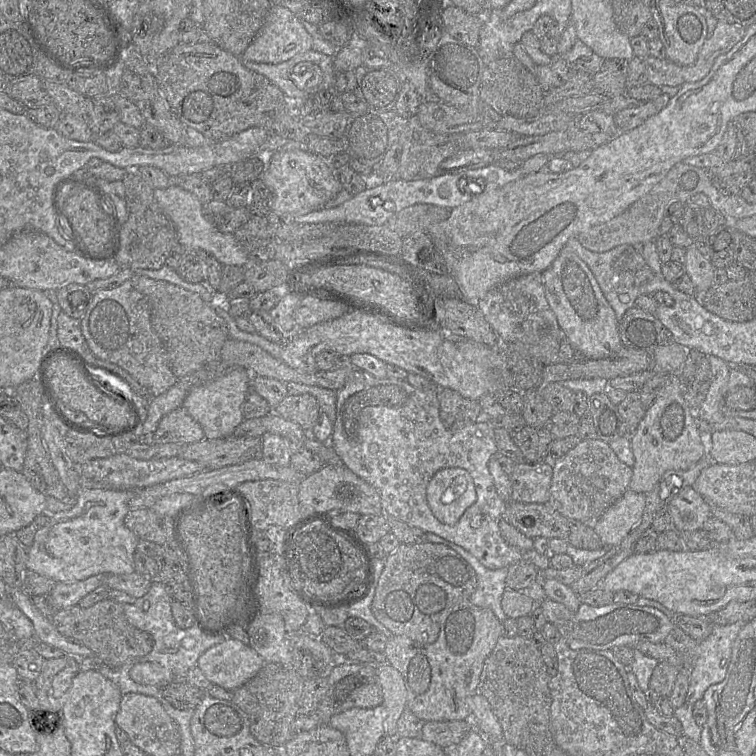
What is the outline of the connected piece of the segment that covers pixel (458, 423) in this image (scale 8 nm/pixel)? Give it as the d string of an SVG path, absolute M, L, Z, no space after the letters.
M439 388L440 418L449 430L458 430L483 420L478 400L464 398L450 388Z

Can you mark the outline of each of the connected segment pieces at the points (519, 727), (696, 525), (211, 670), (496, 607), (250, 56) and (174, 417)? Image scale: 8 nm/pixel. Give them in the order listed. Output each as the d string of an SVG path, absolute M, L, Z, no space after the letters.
M501 636L484 662L478 692L489 702L503 729L504 741L524 750L528 744L529 723L550 725L551 676L540 648L533 639Z
M692 486L678 492L669 503L668 510L674 530L679 533L702 530L704 523L712 516L710 506Z
M229 637L201 654L197 667L212 684L234 691L253 678L265 663L249 645Z
M426 532L426 539L429 543L443 544L451 548L470 564L478 580L478 586L471 595L470 602L476 606L492 610L495 616L501 622L504 622L507 616L501 607L501 600L507 589L505 580L508 574L508 568L489 569L461 546L449 542L434 533Z
M272 5L261 29L238 57L241 61L279 64L311 49L312 37L302 25L300 18L283 6Z
M184 407L177 408L165 415L153 433L154 444L190 444L204 438L202 427Z

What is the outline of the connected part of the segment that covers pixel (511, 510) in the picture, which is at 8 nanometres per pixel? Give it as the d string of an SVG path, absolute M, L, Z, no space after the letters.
M509 501L502 519L528 538L558 538L568 541L570 520L548 504Z

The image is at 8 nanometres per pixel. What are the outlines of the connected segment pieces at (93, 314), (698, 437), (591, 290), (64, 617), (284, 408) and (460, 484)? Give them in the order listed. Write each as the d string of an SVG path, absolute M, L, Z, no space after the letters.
M130 280L118 287L92 293L80 324L91 351L100 359L129 372L148 389L151 397L166 392L178 381L170 368L167 351L152 327L148 299L133 287Z
M679 373L671 377L671 381L659 391L654 402L646 410L645 416L639 423L636 432L630 438L630 443L635 464L632 468L633 475L629 489L645 495L654 489L655 485L662 479L667 471L688 470L702 458L706 457L707 437L699 430L696 413L688 406L681 394Z
M564 246L550 267L542 272L542 280L545 296L559 326L580 356L589 359L608 358L624 347L613 308L587 264L576 253Z
M112 599L99 601L88 608L75 605L57 610L51 621L62 635L89 648L99 663L111 668L118 668L136 658L142 658L154 647L153 637L148 632L132 626L125 617L123 604Z
M309 394L287 395L273 411L285 420L299 424L306 432L313 429L321 414L316 398Z
M462 468L437 471L426 489L432 514L443 524L456 524L464 512L477 500L473 479Z

